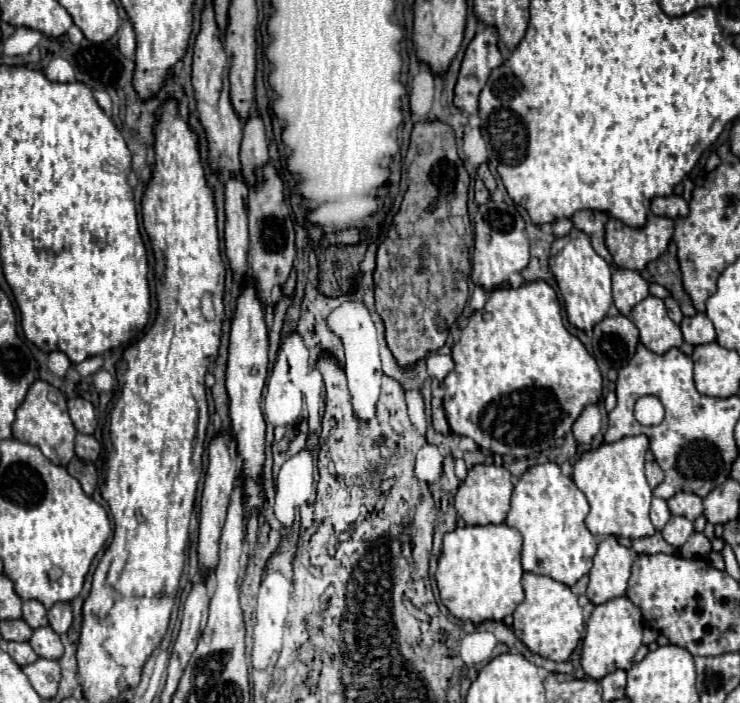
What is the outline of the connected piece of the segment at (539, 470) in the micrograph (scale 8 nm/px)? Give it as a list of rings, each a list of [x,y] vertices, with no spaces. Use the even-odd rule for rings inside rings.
[[[553,462],[529,468],[519,480],[511,496],[511,510],[505,524],[519,530],[523,536],[523,570],[549,576],[557,582],[573,586],[591,570],[597,552],[597,538],[585,528],[589,504],[585,494],[571,478],[561,474]]]

